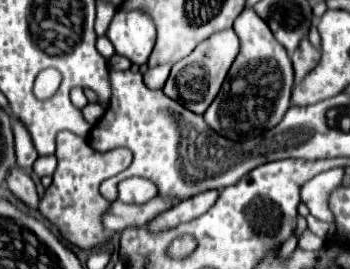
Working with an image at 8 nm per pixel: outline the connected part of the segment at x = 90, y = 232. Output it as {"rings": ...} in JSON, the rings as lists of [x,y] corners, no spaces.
{"rings":[[[60,132],[56,138],[56,156],[58,168],[52,176],[52,184],[46,188],[44,198],[39,202],[39,211],[58,226],[68,242],[84,250],[102,246],[108,240],[108,234],[100,224],[100,216],[106,212],[110,202],[100,196],[98,184],[104,182],[104,178],[116,176],[118,172],[126,170],[132,162],[132,152],[126,148],[116,148],[112,152],[100,154],[92,150],[84,138],[72,132]]]}

